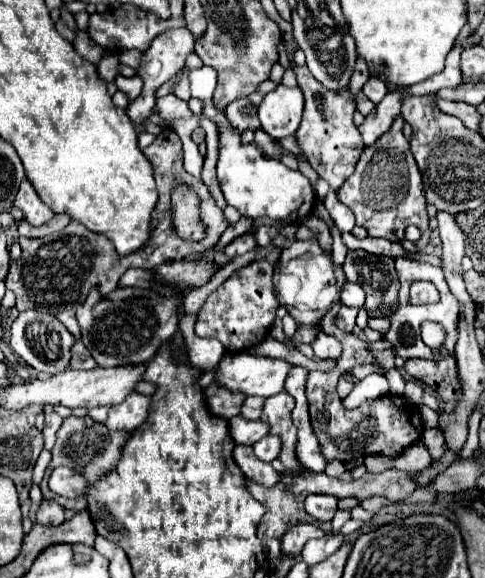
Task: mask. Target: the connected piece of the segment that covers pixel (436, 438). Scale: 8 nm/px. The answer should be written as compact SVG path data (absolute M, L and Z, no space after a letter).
M425 429L423 435L427 435L427 449L431 453L433 459L439 459L445 451L445 439L443 433L439 433L437 429Z

